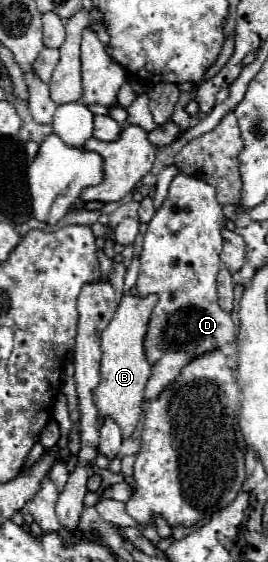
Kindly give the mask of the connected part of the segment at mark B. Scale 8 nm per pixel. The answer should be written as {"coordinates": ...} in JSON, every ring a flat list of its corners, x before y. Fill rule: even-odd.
{"coordinates":[[134,257,126,270,122,302,112,322,102,334,100,346,102,346,104,356,102,356,102,366,100,366,100,384,94,390,94,402,100,410,100,418,106,418,106,416,114,418,122,430,122,438,128,438,140,420,140,412,144,404,144,388,146,388,148,378,152,376,152,366,146,360,146,352,144,352,144,340,146,340,152,308,156,306,158,298,156,294,140,298,130,293,130,281,138,277,139,268,140,259]]}

